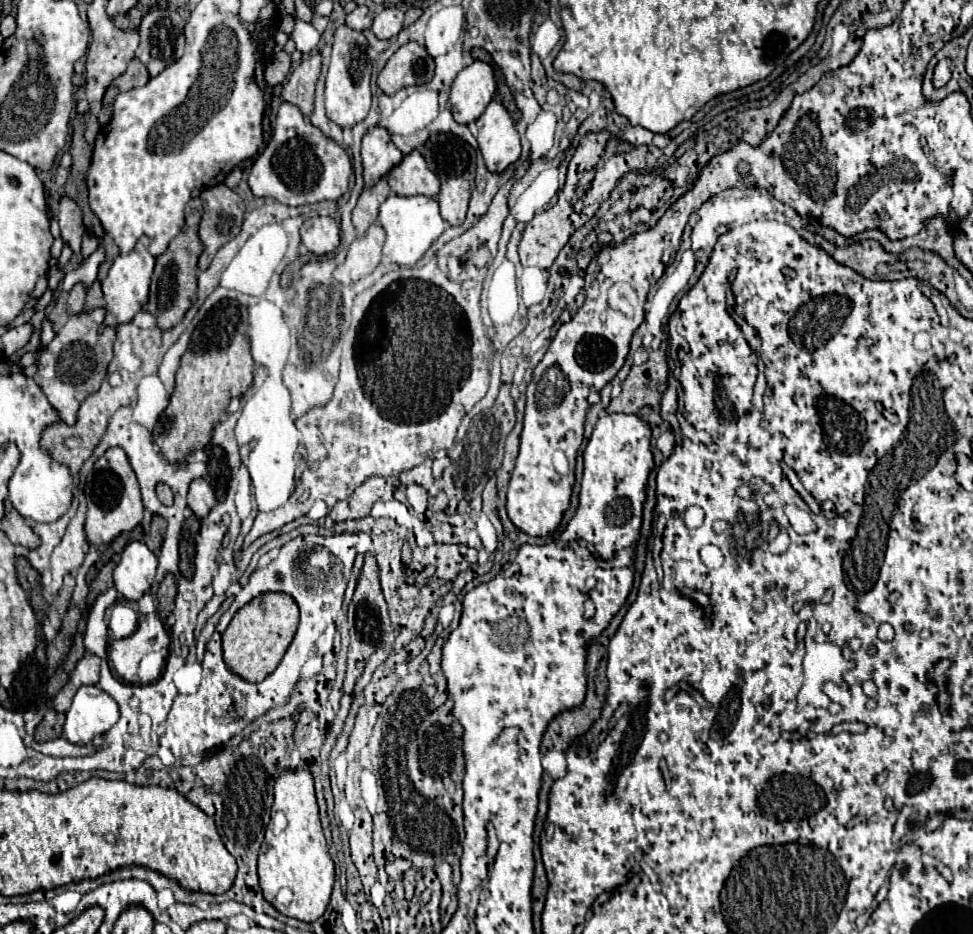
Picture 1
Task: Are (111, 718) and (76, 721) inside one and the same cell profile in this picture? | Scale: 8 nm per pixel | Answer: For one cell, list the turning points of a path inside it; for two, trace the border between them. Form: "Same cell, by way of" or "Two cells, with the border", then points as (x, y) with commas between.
Same cell, by way of (83, 714)

